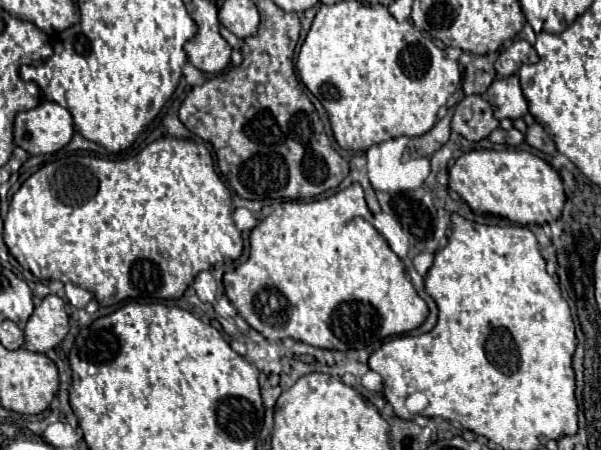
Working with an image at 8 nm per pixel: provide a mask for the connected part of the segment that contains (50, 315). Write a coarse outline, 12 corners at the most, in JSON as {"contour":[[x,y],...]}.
{"contour":[[47,295],[25,325],[25,347],[47,353],[69,333],[65,301]]}

